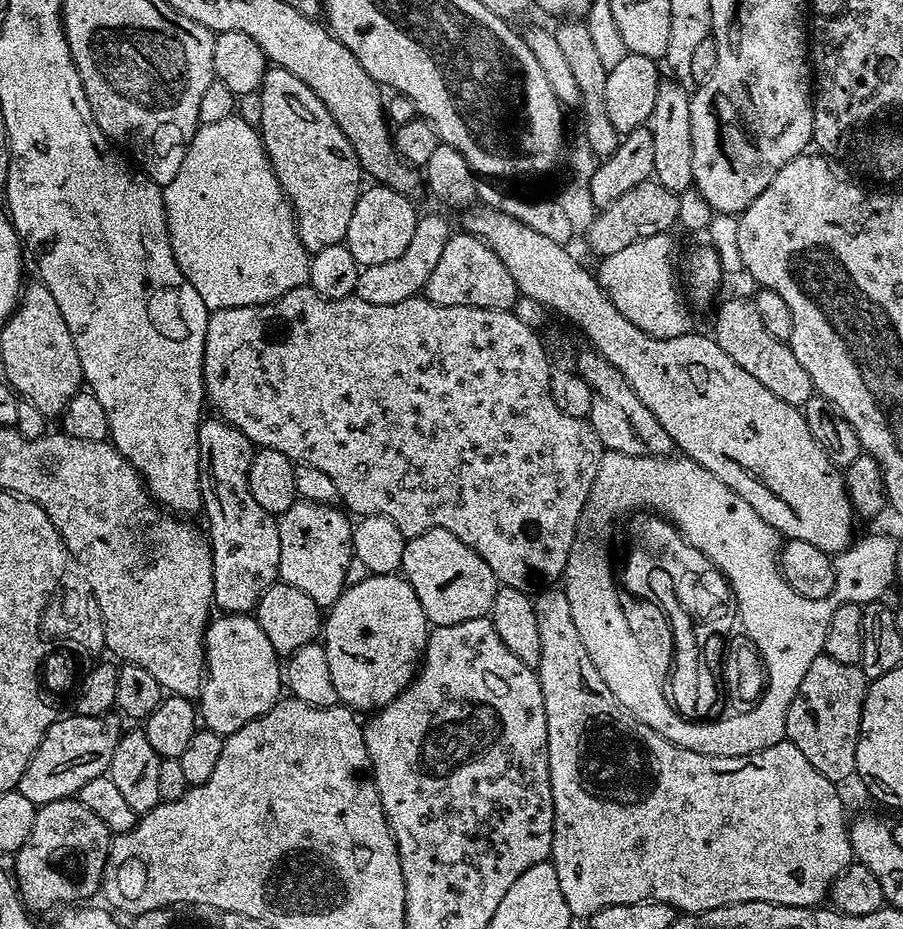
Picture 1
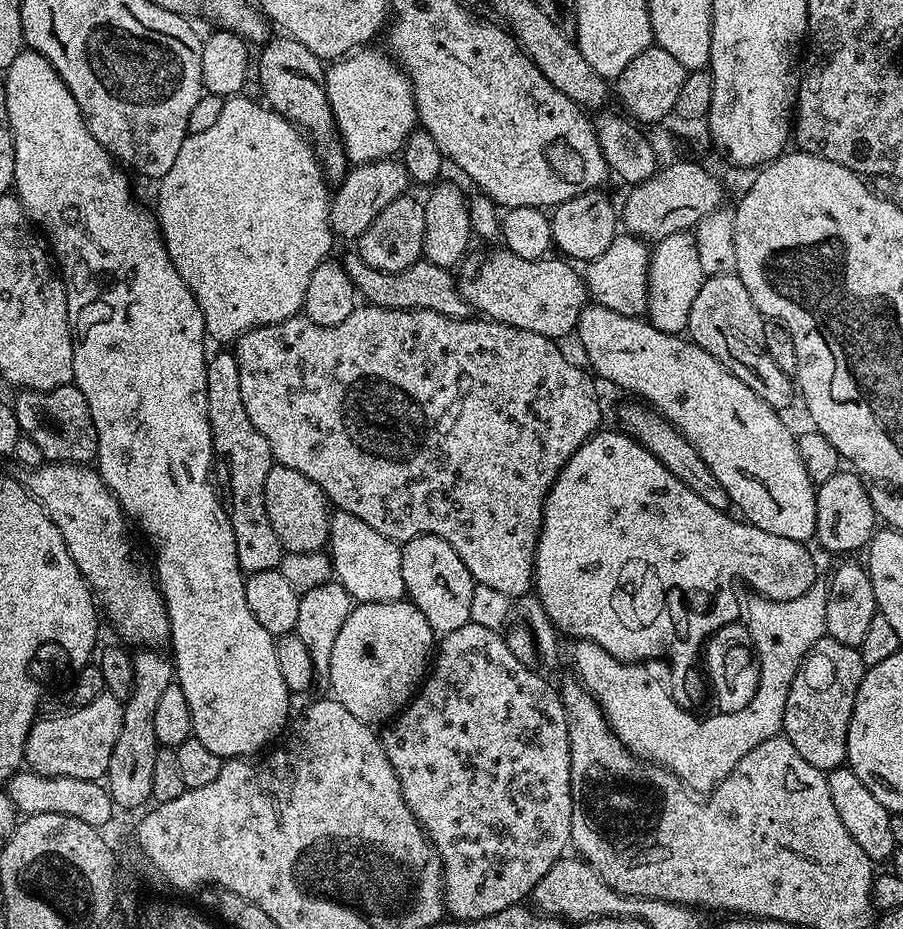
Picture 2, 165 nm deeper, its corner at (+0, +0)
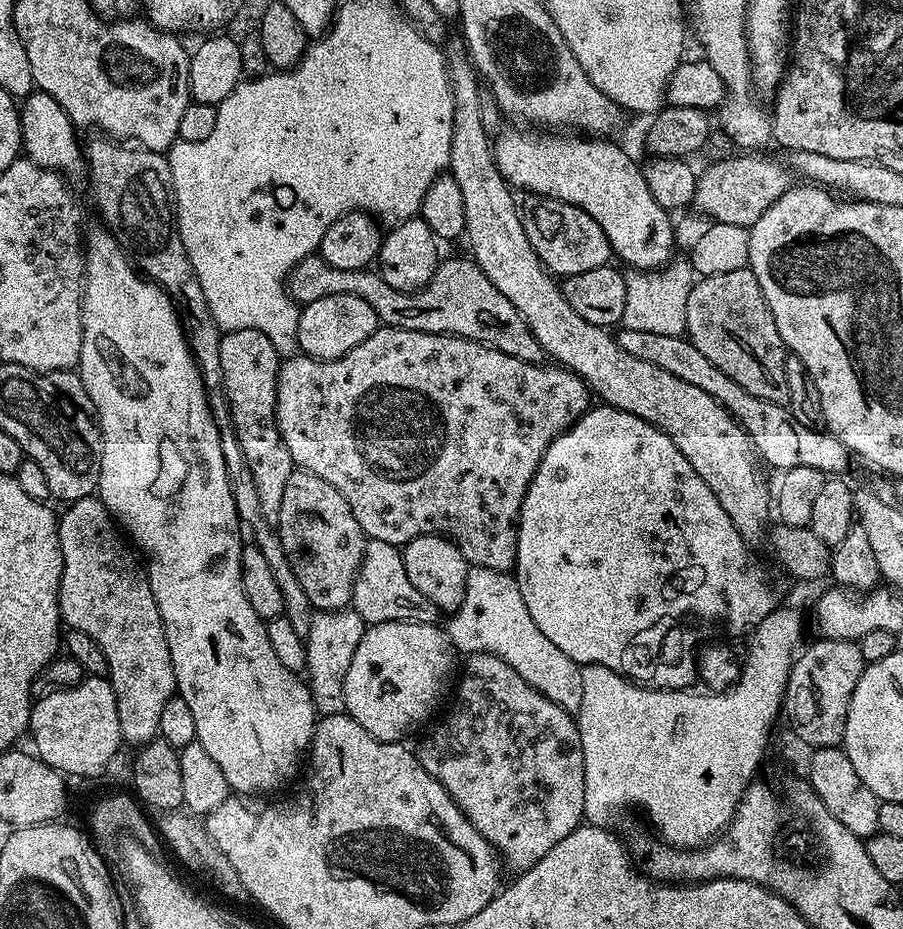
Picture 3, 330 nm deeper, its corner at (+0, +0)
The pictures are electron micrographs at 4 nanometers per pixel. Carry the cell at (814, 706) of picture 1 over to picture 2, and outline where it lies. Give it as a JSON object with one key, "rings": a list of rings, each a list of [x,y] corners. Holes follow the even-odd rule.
{"rings":[[[827,634],[818,642],[814,642],[814,646],[800,663],[794,682],[790,686],[790,694],[786,698],[782,732],[794,746],[794,750],[798,750],[798,754],[802,754],[802,758],[806,758],[806,762],[810,762],[810,766],[814,766],[819,772],[827,774],[832,769],[841,767],[848,759],[848,727],[858,686],[865,671],[866,665],[860,656],[859,648],[842,646],[842,642],[830,638]]]}

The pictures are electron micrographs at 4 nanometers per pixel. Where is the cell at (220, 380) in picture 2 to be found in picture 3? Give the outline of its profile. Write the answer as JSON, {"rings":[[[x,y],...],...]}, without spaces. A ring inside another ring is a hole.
{"rings":[[[258,330],[223,333],[220,338],[220,358],[220,383],[232,415],[232,428],[236,431],[242,454],[245,455],[246,466],[253,475],[254,486],[258,488],[262,514],[269,522],[275,522],[282,506],[286,482],[294,471],[290,450],[286,450],[286,442],[282,442],[276,425],[276,379],[282,359],[276,350],[276,344],[270,342],[266,334],[258,334]]]}

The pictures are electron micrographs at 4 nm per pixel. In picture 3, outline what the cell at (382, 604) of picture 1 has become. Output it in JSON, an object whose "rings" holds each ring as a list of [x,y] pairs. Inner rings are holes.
{"rings":[[[382,622],[381,624],[369,624],[365,627],[361,641],[358,642],[358,648],[354,652],[351,659],[350,668],[346,671],[345,676],[345,708],[344,712],[354,718],[354,722],[358,722],[358,726],[362,726],[362,730],[366,730],[370,734],[374,734],[374,738],[379,740],[390,740],[400,742],[405,739],[411,728],[416,728],[436,707],[440,704],[440,699],[444,696],[444,683],[448,680],[448,675],[452,672],[452,656],[454,657],[454,649],[452,641],[449,640],[447,631],[443,627],[436,624],[419,624],[418,622]]]}

